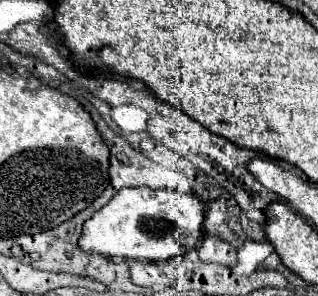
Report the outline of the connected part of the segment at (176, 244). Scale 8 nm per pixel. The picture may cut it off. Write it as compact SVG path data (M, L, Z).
M132 187L118 191L100 211L96 211L82 229L78 249L102 257L122 257L128 261L168 261L184 255L198 245L198 231L204 221L204 205L192 193Z

